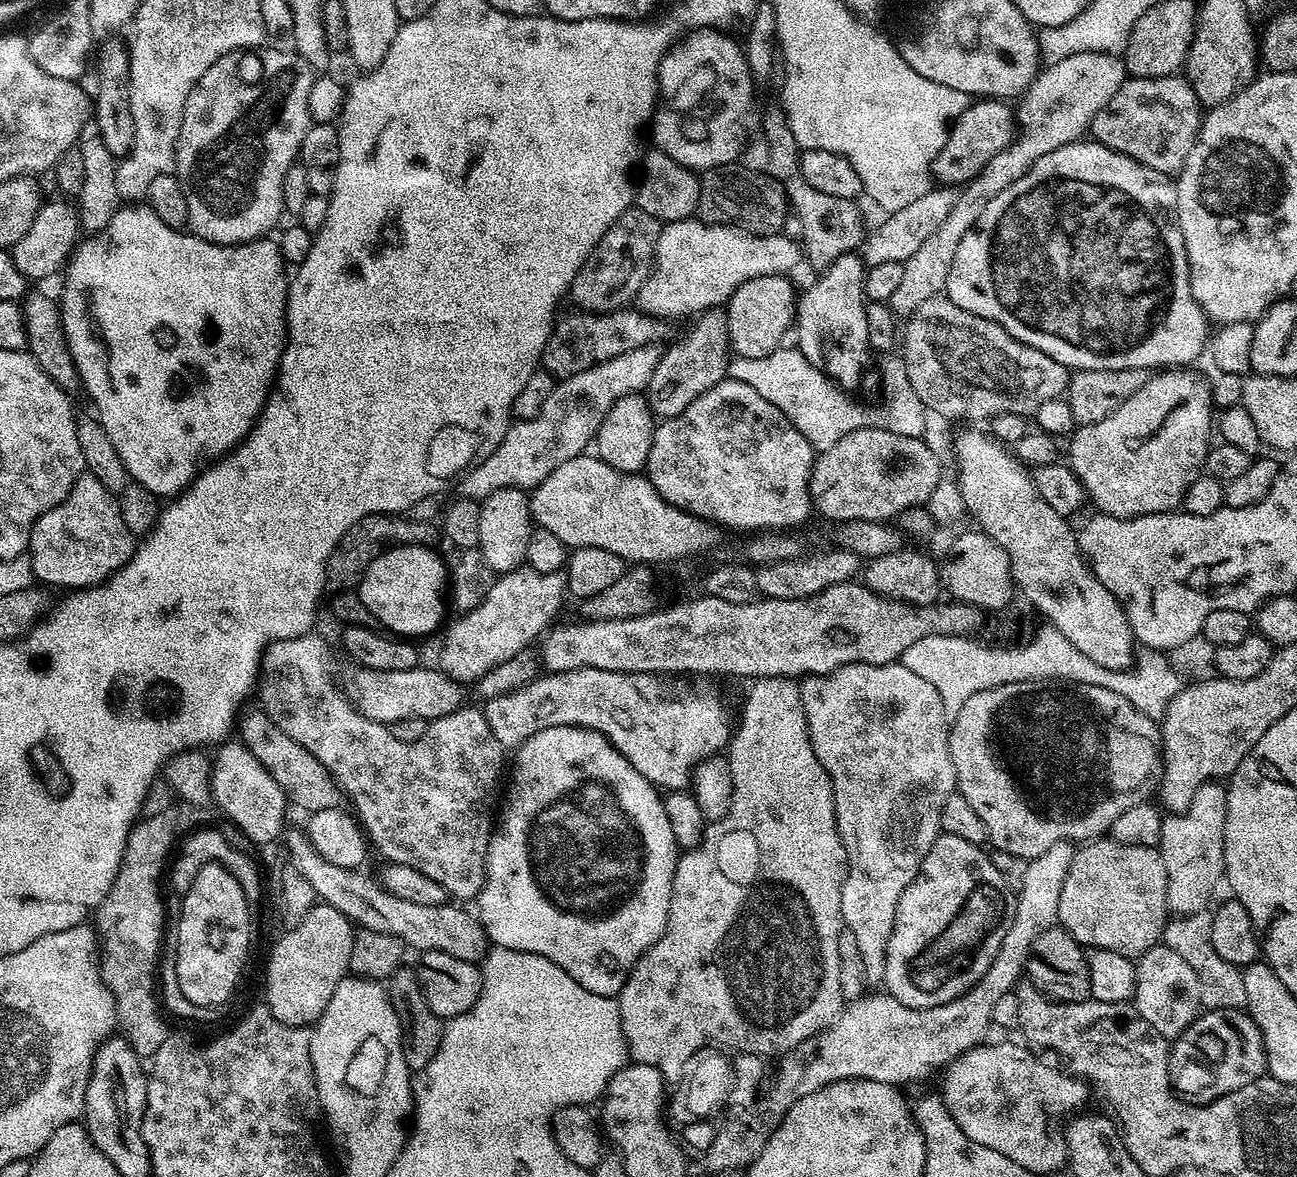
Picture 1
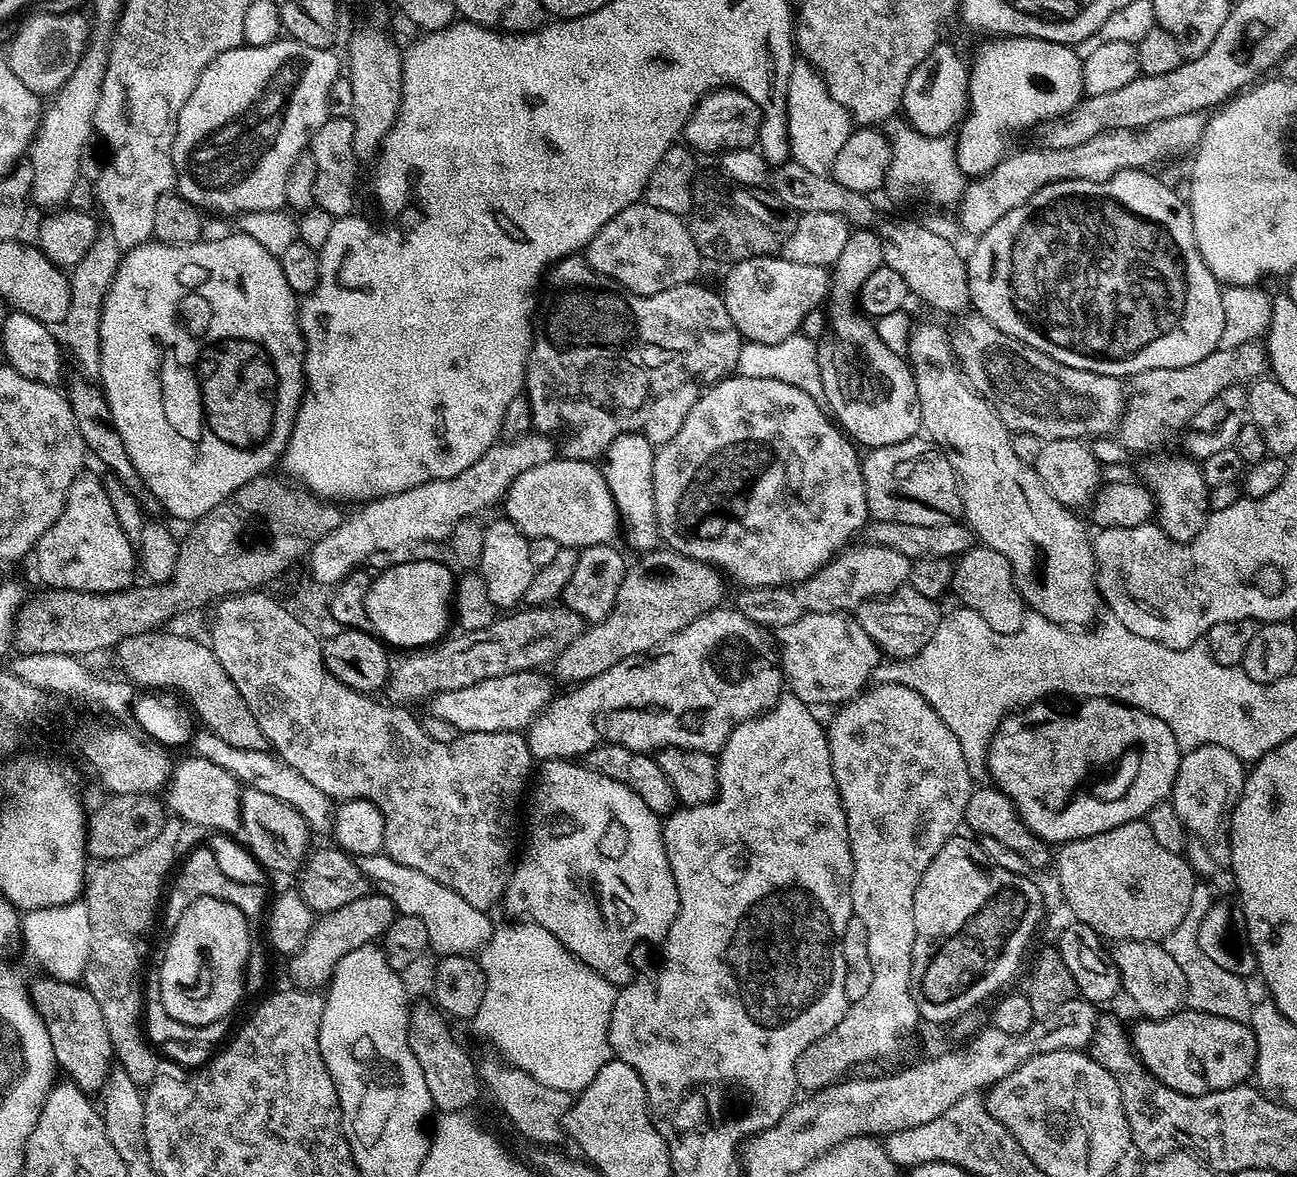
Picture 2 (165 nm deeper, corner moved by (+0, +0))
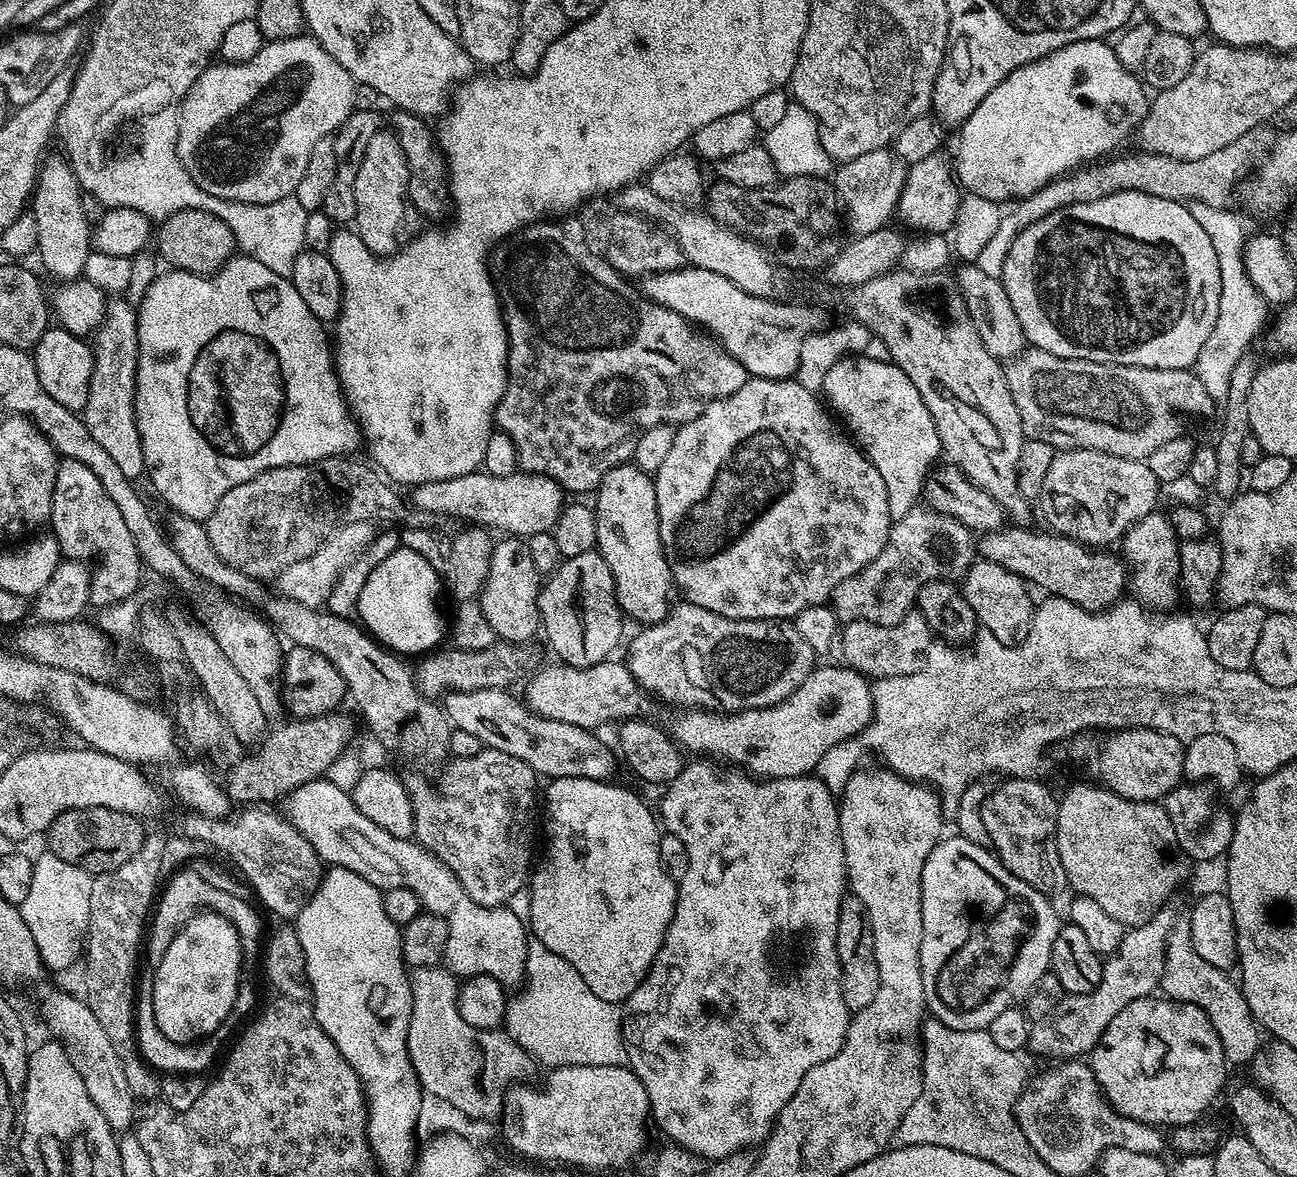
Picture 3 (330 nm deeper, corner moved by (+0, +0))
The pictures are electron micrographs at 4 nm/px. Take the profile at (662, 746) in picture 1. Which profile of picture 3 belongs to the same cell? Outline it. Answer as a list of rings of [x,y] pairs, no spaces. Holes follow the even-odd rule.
[[[679,603],[669,607],[668,617],[662,622],[641,627],[628,648],[626,663],[630,674],[657,701],[680,704],[676,706],[684,710],[711,710],[725,714],[741,712],[743,708],[769,708],[788,699],[812,673],[812,647],[791,623],[735,620],[714,614],[714,610],[702,610],[702,606]]]

